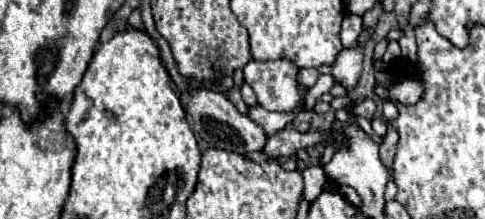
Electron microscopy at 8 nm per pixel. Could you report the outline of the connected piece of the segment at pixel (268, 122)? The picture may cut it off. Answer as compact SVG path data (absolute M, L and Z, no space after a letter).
M253 105L253 107L249 107L247 115L249 115L257 125L261 125L267 135L273 135L273 133L281 131L283 127L287 127L287 125L293 121L293 115L295 115L295 113L271 113L271 111L263 109L261 105Z

